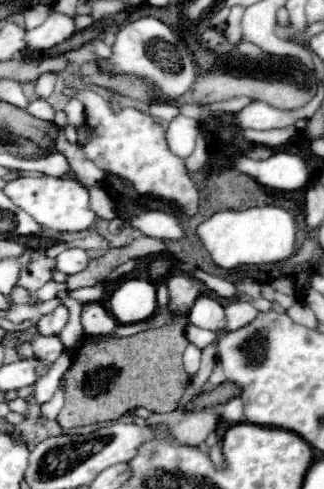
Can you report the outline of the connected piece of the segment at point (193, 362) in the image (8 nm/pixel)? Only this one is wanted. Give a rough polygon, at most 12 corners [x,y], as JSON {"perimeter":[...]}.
{"perimeter":[[189,344],[183,356],[183,366],[189,378],[197,374],[201,350]]}

